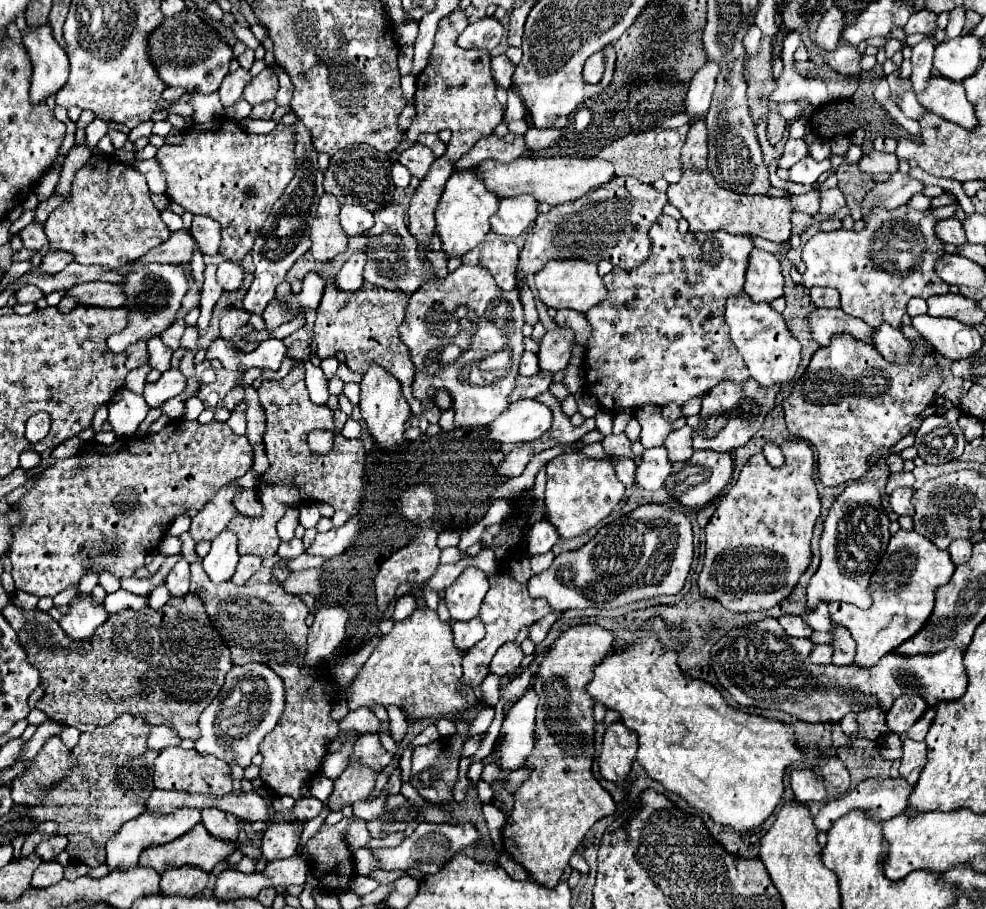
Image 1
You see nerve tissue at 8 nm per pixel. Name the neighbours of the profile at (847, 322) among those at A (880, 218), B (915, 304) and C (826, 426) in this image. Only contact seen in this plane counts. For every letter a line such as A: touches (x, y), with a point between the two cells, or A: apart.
A: touches (857, 317)
B: apart
C: touches (849, 335)

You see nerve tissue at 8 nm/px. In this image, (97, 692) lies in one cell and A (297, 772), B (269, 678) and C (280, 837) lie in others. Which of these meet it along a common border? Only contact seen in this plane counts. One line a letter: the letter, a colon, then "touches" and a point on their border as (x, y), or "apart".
A: touches (213, 625)
B: touches (210, 703)
C: apart

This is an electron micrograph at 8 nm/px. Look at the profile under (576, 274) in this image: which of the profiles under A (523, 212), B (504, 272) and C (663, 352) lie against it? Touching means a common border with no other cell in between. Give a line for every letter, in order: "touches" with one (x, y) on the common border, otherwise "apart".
A: apart
B: apart
C: touches (603, 300)

